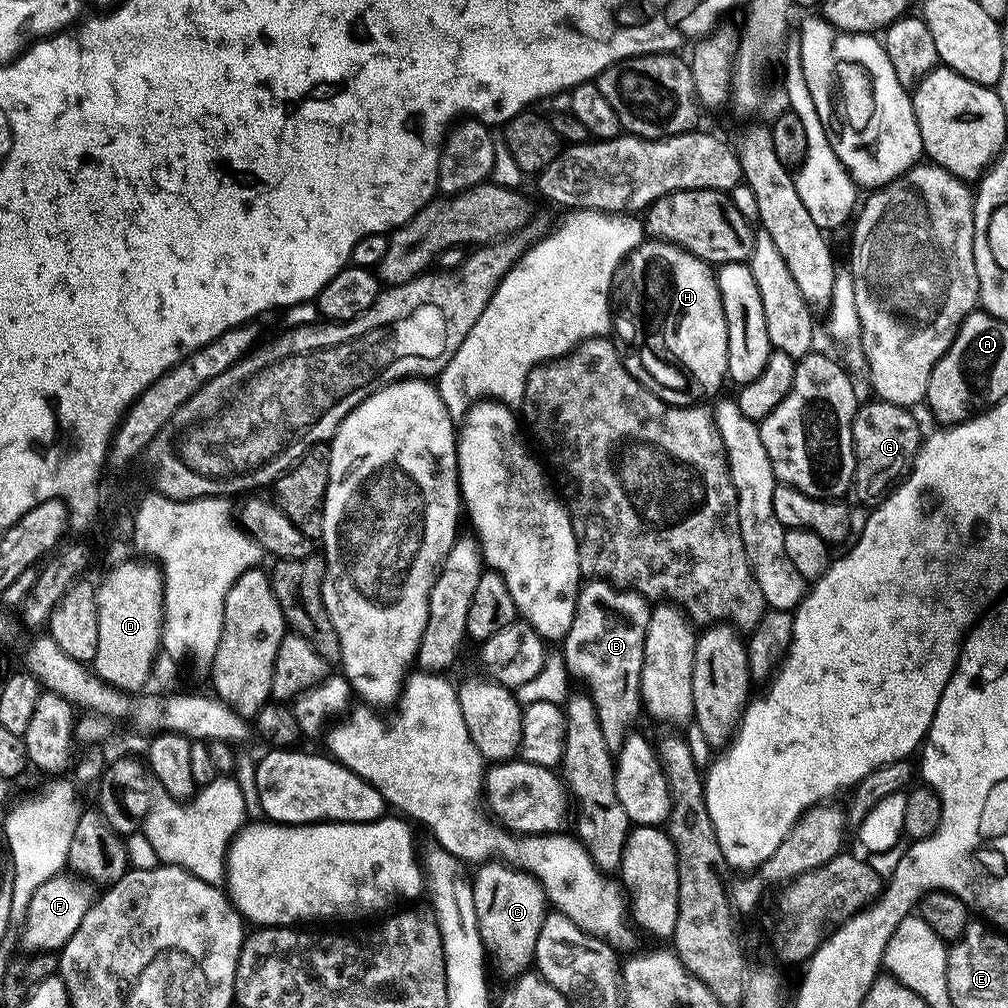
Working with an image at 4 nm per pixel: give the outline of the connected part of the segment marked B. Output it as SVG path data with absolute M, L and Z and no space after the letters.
M588 580L581 587L576 599L574 622L570 622L570 630L562 641L564 665L568 667L569 677L584 680L586 694L594 702L598 722L602 726L602 738L606 738L606 746L619 750L624 740L633 731L632 723L642 716L640 702L640 679L642 678L642 658L646 642L646 626L650 622L652 608L649 601L637 592L627 588L617 588L606 580Z

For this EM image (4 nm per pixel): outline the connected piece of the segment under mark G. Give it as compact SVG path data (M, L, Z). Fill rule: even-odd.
M872 398L869 404L861 403L857 407L852 427L856 447L854 496L860 499L857 501L861 505L880 505L912 471L922 443L920 424L912 415L909 409L879 398Z

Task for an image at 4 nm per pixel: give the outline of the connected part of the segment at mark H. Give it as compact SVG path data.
M645 239L644 243L638 245L632 251L630 265L632 264L632 312L636 315L636 336L640 339L640 364L661 384L664 388L692 388L696 392L705 392L712 396L723 384L726 384L728 374L728 331L726 330L726 314L722 306L722 294L718 290L718 282L713 265L708 261L698 258L677 244L669 243L667 240Z

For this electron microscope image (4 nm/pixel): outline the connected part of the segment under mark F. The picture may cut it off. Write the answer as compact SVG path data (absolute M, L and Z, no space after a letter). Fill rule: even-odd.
M61 874L42 882L30 898L30 906L24 911L20 928L20 940L32 954L52 954L64 947L64 943L82 926L82 918L94 903L93 887L84 879L72 874Z

